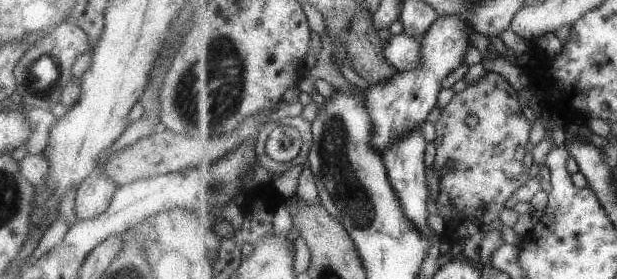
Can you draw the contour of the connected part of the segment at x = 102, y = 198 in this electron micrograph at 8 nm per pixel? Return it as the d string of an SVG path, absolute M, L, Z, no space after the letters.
M95 169L77 187L73 208L76 220L84 221L102 215L116 188L110 177L100 175L99 169Z

